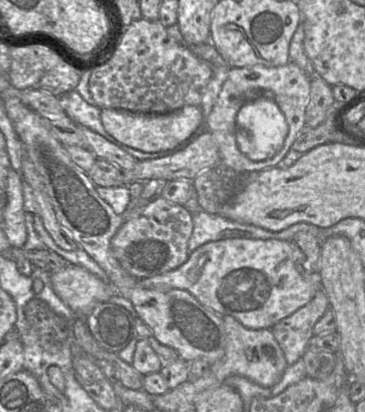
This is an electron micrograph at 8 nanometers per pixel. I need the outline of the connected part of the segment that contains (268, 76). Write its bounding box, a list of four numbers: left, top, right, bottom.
[205,62,310,173]

